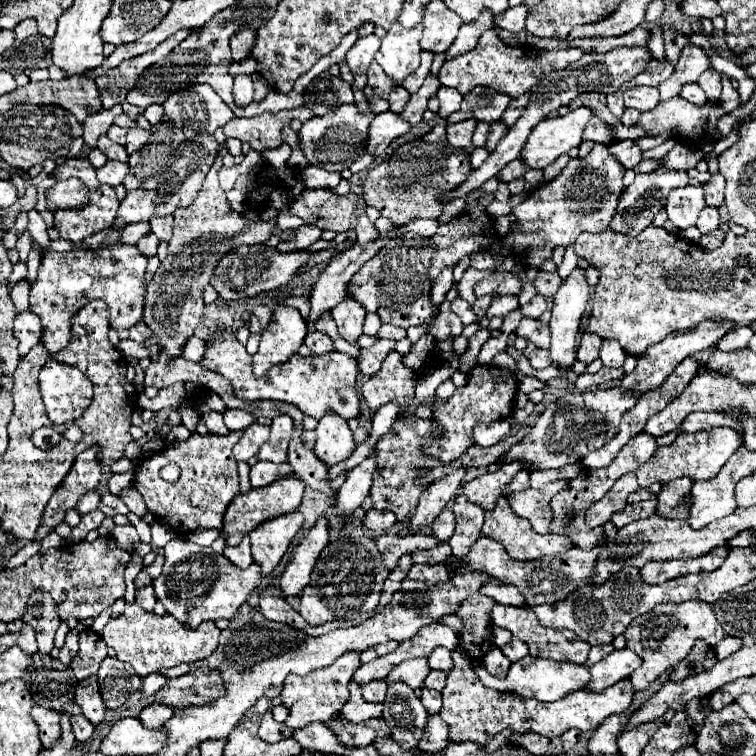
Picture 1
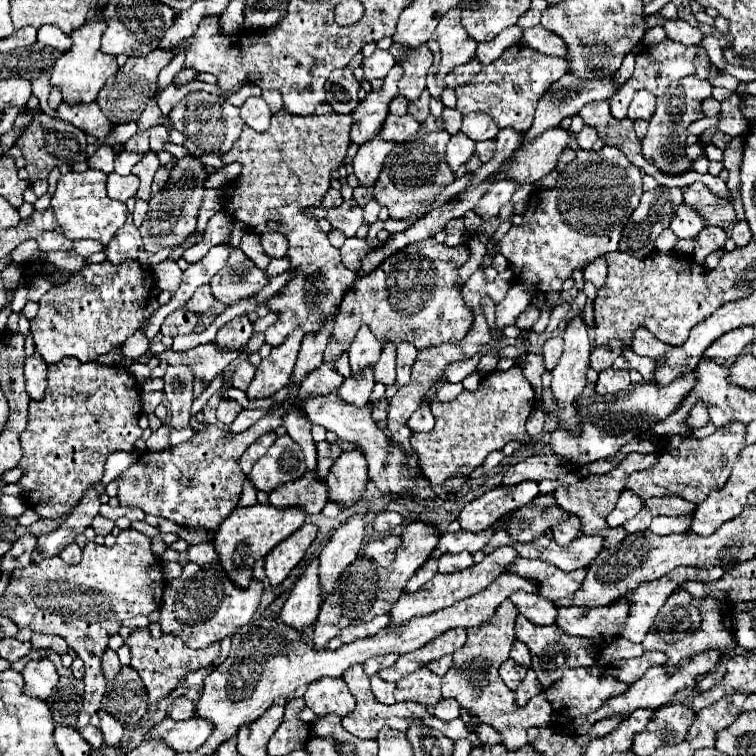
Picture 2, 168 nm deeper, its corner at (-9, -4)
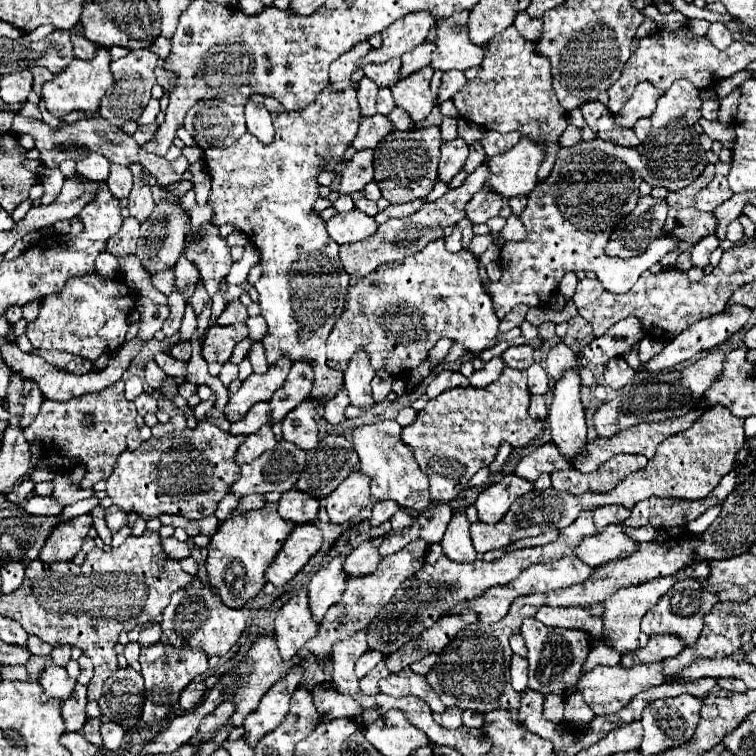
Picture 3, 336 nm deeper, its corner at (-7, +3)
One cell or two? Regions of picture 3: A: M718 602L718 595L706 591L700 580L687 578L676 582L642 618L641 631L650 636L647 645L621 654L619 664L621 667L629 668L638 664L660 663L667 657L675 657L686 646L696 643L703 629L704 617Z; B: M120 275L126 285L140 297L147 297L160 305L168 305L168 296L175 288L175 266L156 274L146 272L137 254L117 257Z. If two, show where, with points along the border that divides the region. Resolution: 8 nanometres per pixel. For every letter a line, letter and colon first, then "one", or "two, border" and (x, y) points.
A: two, border (650, 636), (653, 634), (673, 634), (686, 645)
B: two, border (151, 274), (151, 284), (159, 292), (167, 296)

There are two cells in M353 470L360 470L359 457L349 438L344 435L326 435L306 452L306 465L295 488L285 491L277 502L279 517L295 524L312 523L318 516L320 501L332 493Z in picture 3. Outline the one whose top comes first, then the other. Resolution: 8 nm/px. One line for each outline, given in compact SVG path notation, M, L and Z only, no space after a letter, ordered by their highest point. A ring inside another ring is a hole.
M326 435L319 439L318 443L306 452L306 465L296 482L295 488L318 498L319 501L332 493L343 479L353 470L360 470L359 457L349 438L344 435Z
M298 489L282 493L277 502L279 517L294 521L295 524L312 523L318 516L320 501L313 495Z

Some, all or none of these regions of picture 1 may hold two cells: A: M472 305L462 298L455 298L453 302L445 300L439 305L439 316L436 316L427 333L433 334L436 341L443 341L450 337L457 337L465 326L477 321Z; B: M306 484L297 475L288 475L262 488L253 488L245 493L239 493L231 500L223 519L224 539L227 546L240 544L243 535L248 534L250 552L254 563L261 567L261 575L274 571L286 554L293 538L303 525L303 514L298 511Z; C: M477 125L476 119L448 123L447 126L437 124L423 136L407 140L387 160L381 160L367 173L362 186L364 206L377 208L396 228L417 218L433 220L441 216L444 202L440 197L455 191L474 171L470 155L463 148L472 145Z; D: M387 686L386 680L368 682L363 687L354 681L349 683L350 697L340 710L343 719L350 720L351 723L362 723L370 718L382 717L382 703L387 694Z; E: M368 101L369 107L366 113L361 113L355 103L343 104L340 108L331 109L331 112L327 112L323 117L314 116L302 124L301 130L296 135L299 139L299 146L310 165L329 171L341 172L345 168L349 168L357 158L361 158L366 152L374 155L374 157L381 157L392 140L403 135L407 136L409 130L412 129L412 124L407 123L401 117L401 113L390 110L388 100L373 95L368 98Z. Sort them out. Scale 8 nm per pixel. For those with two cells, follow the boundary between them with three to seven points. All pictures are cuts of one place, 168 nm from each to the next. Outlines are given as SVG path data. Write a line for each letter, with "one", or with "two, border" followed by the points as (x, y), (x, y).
A: two, border (450, 303), (450, 309), (460, 319), (463, 327)
B: two, border (297, 510), (294, 509), (285, 514), (275, 515), (261, 522), (247, 533)
C: two, border (446, 126), (447, 141), (452, 146), (462, 149)
D: two, border (362, 687), (361, 694), (367, 701), (381, 703)
E: two, border (389, 110), (386, 109), (379, 112), (371, 120), (367, 133), (366, 151)

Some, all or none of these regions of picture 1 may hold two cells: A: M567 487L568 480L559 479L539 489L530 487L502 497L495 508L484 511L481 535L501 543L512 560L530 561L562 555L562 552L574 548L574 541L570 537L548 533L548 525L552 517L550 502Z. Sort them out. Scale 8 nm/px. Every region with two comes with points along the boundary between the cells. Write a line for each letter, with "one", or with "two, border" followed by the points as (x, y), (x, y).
A: two, border (506, 497), (510, 506), (536, 531), (547, 533)

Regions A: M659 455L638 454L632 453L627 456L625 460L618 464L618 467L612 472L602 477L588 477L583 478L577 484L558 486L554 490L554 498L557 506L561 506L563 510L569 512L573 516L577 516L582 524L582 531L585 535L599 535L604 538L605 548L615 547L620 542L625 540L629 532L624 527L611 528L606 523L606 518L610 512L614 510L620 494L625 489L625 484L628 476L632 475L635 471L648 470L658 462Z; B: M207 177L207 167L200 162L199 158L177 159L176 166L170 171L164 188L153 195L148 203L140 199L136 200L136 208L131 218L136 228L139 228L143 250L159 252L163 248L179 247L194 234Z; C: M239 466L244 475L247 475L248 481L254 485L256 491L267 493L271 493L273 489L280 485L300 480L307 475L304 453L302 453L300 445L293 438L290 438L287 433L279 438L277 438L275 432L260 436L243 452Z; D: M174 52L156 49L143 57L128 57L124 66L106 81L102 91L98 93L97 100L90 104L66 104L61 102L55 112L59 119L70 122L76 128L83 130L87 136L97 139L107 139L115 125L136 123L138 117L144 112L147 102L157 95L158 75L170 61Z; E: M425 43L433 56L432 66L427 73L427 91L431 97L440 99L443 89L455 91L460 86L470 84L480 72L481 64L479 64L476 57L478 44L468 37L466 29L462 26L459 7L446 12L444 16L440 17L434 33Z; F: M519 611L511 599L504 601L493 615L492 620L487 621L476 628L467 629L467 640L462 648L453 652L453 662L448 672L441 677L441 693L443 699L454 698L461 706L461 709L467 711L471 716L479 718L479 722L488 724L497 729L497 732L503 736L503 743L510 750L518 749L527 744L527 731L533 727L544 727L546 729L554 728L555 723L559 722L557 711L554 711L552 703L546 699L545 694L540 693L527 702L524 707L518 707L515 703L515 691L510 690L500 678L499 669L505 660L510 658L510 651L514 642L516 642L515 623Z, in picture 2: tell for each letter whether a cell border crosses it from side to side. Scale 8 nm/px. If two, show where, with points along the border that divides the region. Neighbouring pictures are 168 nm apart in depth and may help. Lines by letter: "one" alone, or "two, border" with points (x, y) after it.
A: one
B: two, border (147, 203), (147, 211), (139, 229)
C: two, border (277, 438), (253, 464), (247, 475)
D: two, border (95, 101), (102, 113), (114, 125)
E: two, border (475, 57), (450, 71), (443, 79), (444, 88)
F: one

